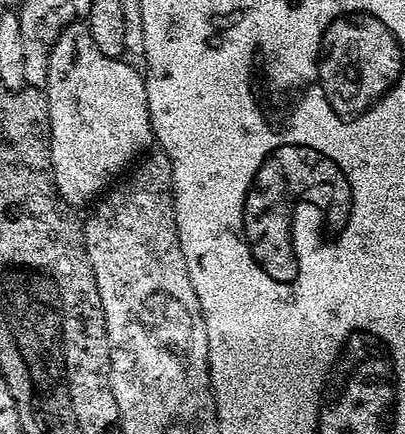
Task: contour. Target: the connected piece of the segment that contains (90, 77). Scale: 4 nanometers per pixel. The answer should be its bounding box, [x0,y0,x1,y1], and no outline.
[45,22,155,205]

